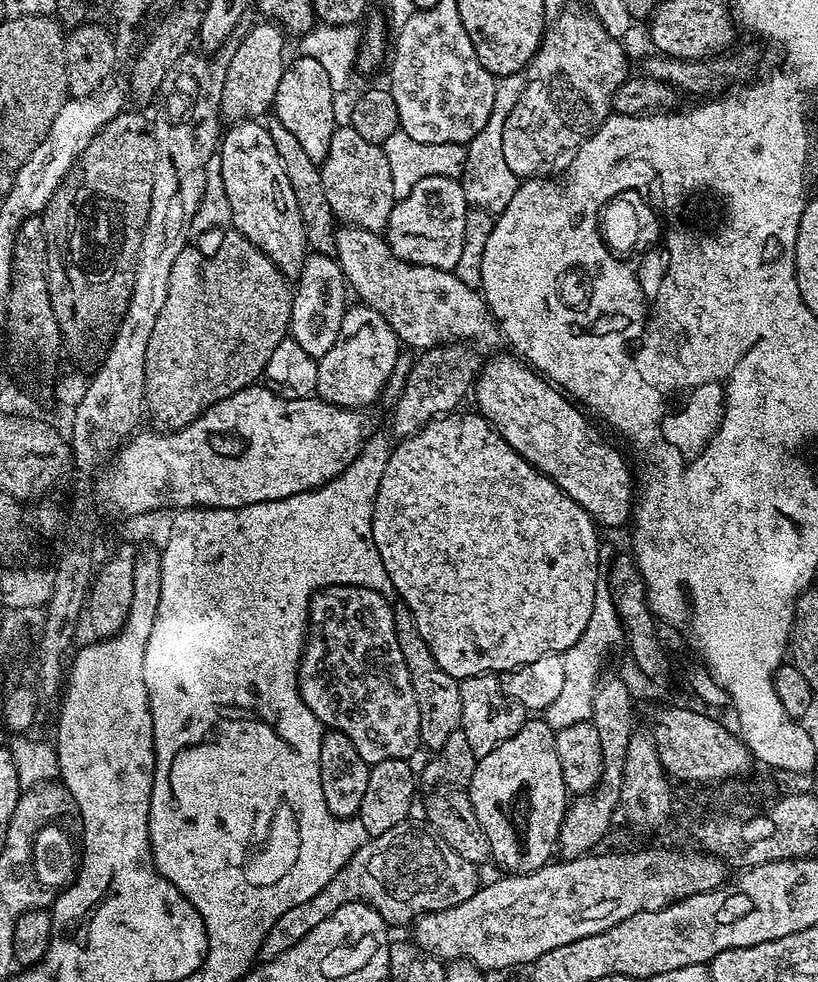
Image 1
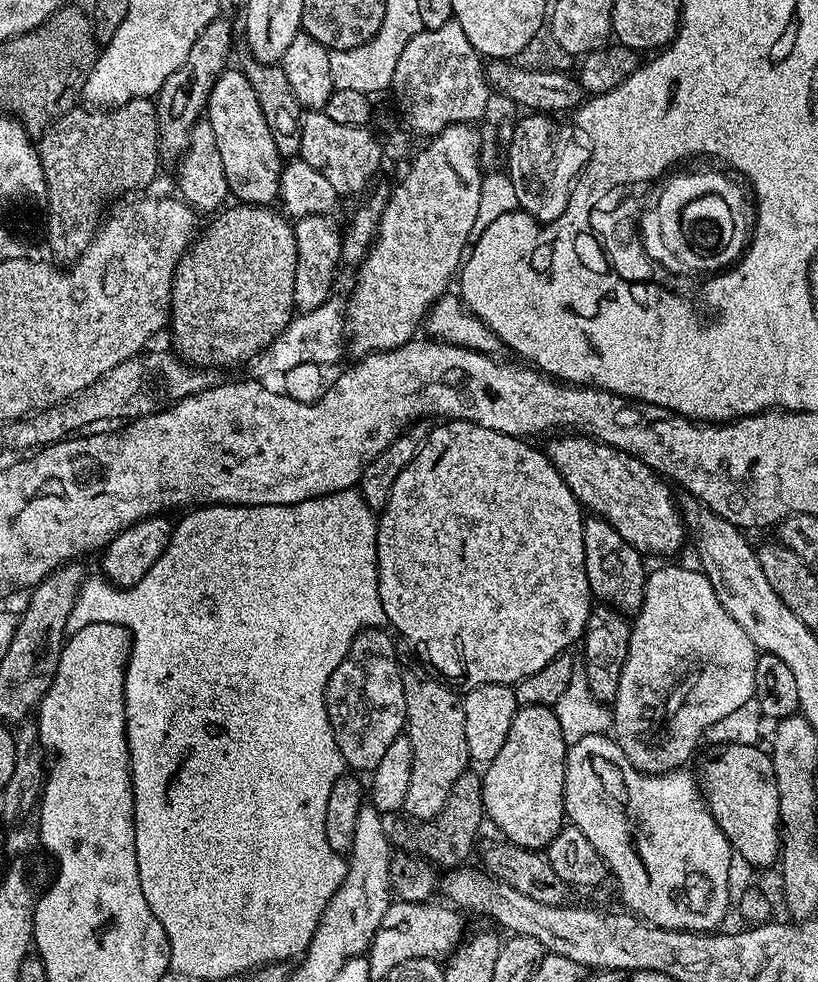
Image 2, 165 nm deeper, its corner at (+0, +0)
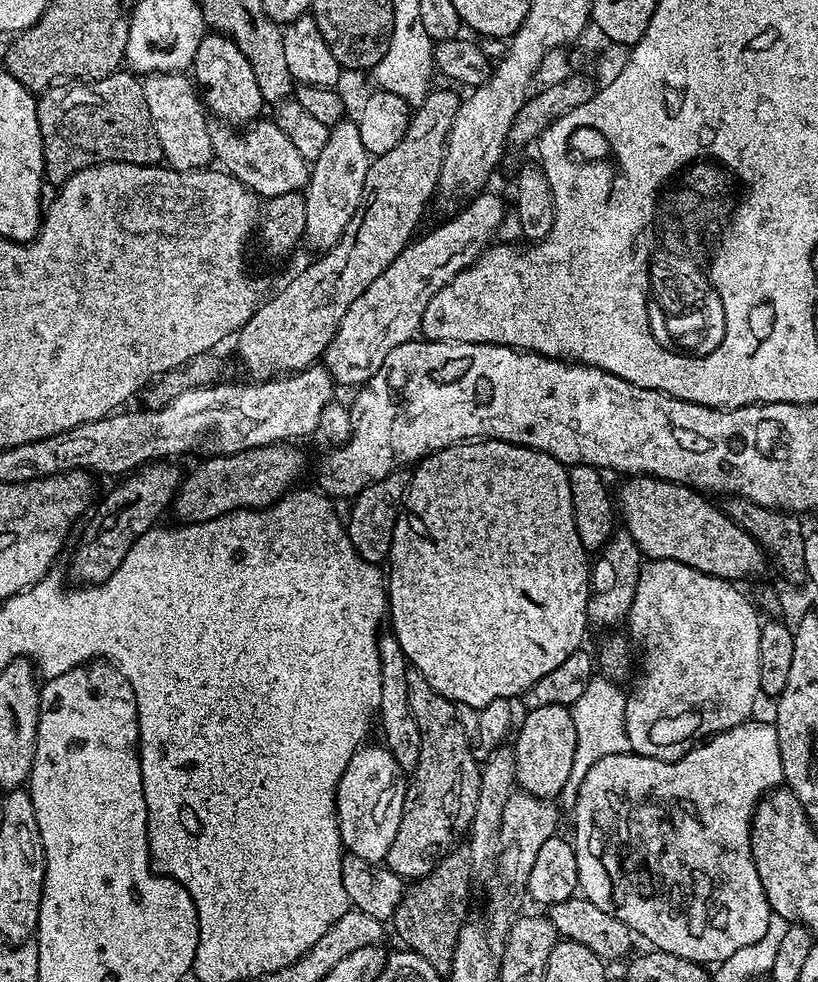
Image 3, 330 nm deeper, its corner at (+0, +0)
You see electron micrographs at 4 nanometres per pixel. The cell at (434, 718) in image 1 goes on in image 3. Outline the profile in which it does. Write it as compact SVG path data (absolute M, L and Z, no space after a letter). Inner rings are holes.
M412 674L408 677L408 701L410 702L410 714L414 714L414 722L418 722L418 734L422 738L422 746L418 750L418 766L416 767L416 771L411 773L410 779L406 784L404 809L402 810L402 822L398 822L398 834L394 834L394 842L388 848L386 865L388 864L389 870L396 876L412 876L408 878L419 878L433 872L434 869L436 869L436 863L457 847L456 839L458 839L460 835L463 837L465 833L471 829L472 819L474 818L474 810L478 806L481 765L478 763L478 760L476 764L475 758L477 759L477 757L474 755L474 748L470 743L469 733L468 736L464 733L464 728L460 725L460 716L456 713L456 711L458 711L457 705L453 703L453 701L447 700L442 694L438 694L438 690L434 690L431 686L429 686L419 674Z

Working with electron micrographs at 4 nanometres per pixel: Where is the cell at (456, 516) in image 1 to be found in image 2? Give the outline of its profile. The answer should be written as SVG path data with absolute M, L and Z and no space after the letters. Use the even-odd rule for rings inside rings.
M449 420L437 424L440 425L429 431L410 466L406 466L406 470L398 474L398 479L390 490L390 498L376 522L378 594L382 598L384 618L416 647L417 654L421 656L419 659L453 689L467 690L476 688L479 684L515 686L530 674L542 670L542 666L546 666L546 662L550 662L555 656L567 653L568 647L575 640L577 643L584 635L590 611L590 593L582 555L585 517L570 486L566 486L561 478L560 471L541 449L539 452L538 449L531 448L527 439L507 436L498 430L486 430L486 426L478 426L465 420Z

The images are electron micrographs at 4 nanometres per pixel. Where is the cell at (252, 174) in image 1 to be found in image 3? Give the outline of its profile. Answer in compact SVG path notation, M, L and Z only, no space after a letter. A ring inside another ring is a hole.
M204 35L194 54L190 72L194 77L195 87L202 97L203 107L211 115L213 112L216 115L213 117L217 121L228 126L248 126L263 113L260 111L265 111L262 90L258 90L258 82L254 78L254 70L250 70L250 62L246 62L246 54L242 54L242 50L238 50L236 43L227 36Z

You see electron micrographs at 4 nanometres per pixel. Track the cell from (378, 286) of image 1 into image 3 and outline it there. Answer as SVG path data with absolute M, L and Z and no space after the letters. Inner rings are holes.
M257 119L251 126L240 131L218 122L209 123L208 133L215 161L221 163L219 165L223 171L235 177L260 198L281 196L307 188L309 161L302 154L298 154L294 142L286 138L286 134L275 122L264 119Z

